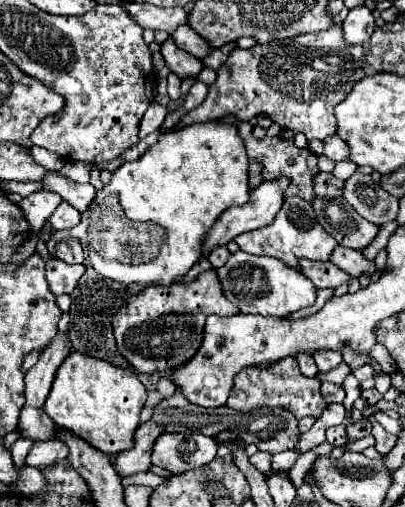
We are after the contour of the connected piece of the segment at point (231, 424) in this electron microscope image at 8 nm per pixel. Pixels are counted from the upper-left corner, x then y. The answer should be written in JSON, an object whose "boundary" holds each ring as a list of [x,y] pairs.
{"boundary":[[[177,392],[173,398],[161,400],[153,408],[151,420],[157,422],[159,426],[163,426],[165,432],[197,432],[197,434],[205,434],[205,436],[217,436],[219,432],[229,430],[229,432],[243,436],[245,444],[255,444],[259,450],[267,450],[271,454],[295,448],[295,444],[299,442],[299,436],[301,436],[299,420],[287,408],[261,406],[261,408],[255,408],[253,412],[241,412],[241,410],[233,410],[229,406],[203,408],[203,406],[187,402],[187,398],[181,392]]]}

